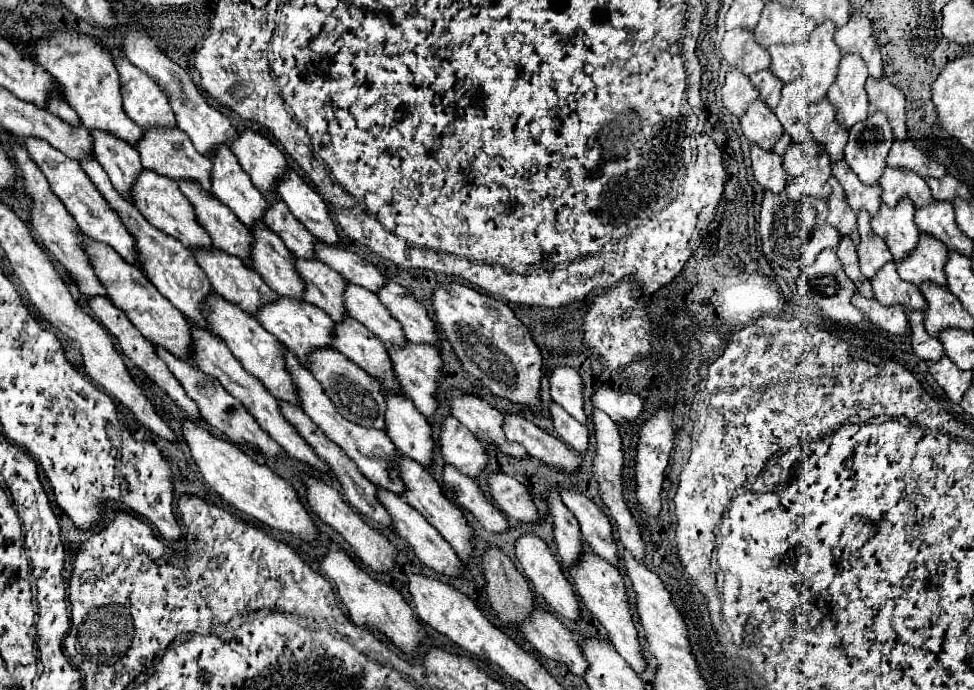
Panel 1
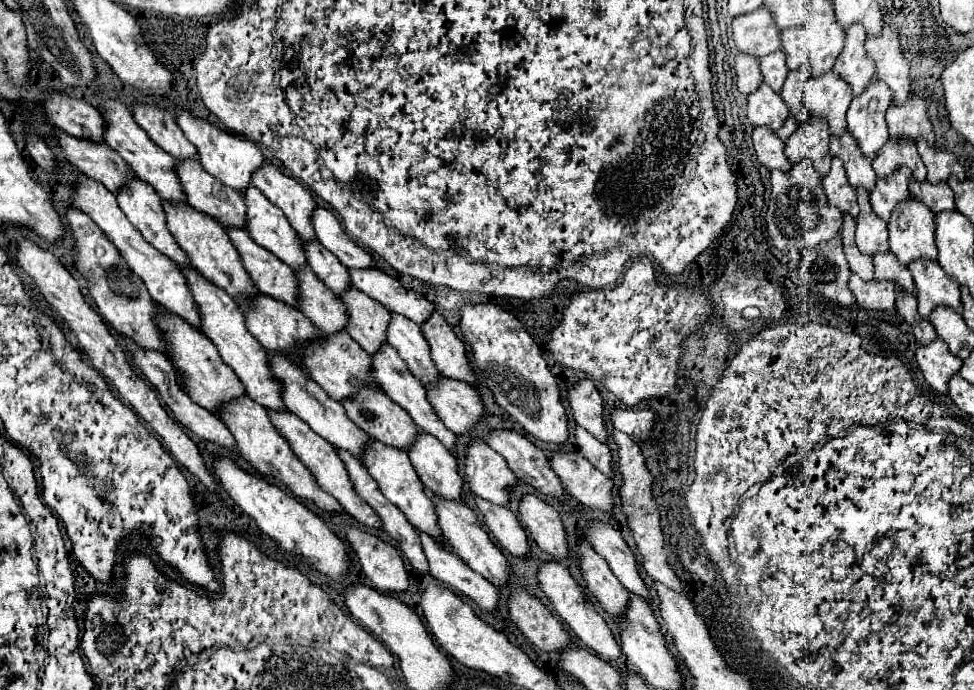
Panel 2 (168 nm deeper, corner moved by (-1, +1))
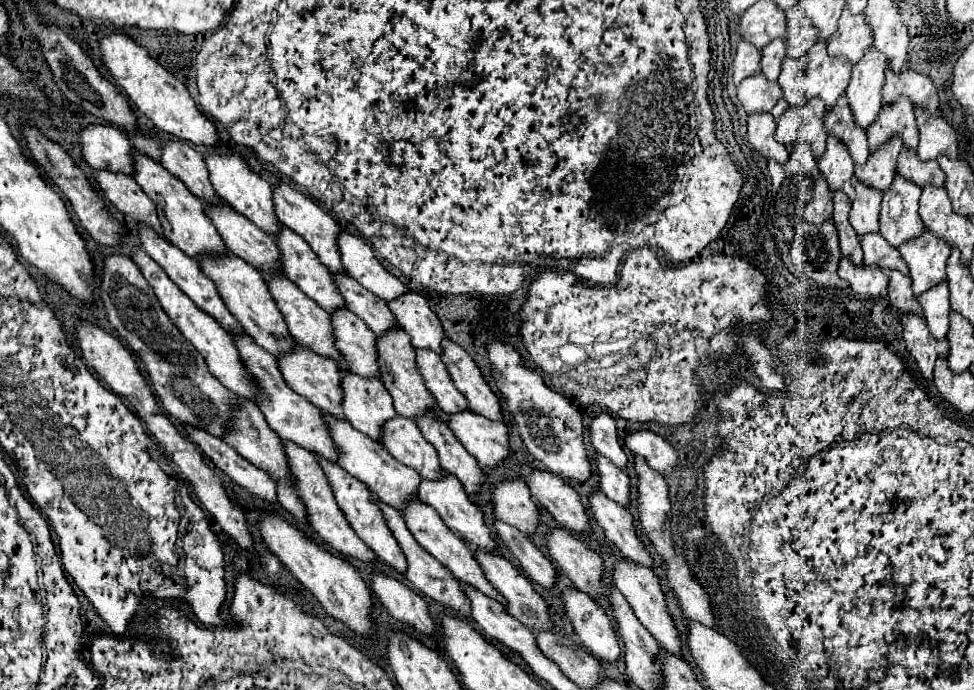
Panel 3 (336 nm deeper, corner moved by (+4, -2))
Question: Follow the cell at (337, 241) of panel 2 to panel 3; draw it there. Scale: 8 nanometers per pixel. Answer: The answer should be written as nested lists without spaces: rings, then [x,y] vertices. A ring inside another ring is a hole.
[[[343,230],[337,236],[337,248],[343,268],[375,296],[383,300],[393,300],[407,292],[405,284],[383,268],[383,264],[375,258],[371,246],[363,238]]]

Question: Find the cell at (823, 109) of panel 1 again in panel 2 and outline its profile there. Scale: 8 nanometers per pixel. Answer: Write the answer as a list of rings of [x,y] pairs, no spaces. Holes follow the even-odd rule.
[[[834,71],[808,79],[804,101],[812,117],[824,117],[830,123],[830,133],[840,135],[846,131],[846,111],[852,101],[852,87]]]

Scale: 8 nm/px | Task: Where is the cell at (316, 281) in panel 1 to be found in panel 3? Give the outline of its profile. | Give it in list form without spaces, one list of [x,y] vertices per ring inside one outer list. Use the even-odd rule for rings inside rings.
[[[391,328],[383,336],[377,338],[377,364],[379,364],[379,376],[383,384],[387,386],[389,394],[393,396],[397,414],[403,414],[407,418],[415,418],[415,414],[423,414],[427,406],[435,406],[435,400],[423,390],[423,380],[419,378],[419,372],[415,370],[415,348],[411,346],[411,338],[401,328]]]

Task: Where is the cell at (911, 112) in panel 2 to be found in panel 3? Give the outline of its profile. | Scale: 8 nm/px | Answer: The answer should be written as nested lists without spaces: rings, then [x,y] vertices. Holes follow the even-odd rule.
[[[909,68],[903,70],[903,74],[899,74],[899,76],[895,76],[895,74],[891,74],[891,70],[887,70],[885,86],[883,86],[883,104],[891,106],[901,96],[907,96],[915,108],[923,106],[931,114],[939,112],[937,90],[927,76],[917,74],[915,70],[909,70]]]

